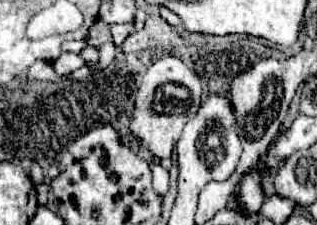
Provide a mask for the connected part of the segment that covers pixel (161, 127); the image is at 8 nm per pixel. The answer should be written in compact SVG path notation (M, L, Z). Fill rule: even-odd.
M164 57L160 61L156 61L144 75L140 87L138 87L138 95L134 101L134 113L130 119L130 135L136 137L138 141L142 141L150 153L154 157L160 159L168 159L172 155L172 149L176 145L176 141L180 139L182 127L198 113L200 109L200 99L202 97L202 85L200 79L196 77L194 71L190 71L180 59L176 57ZM164 85L178 85L178 87L186 87L190 91L188 99L174 99L174 97L166 97L164 95Z

